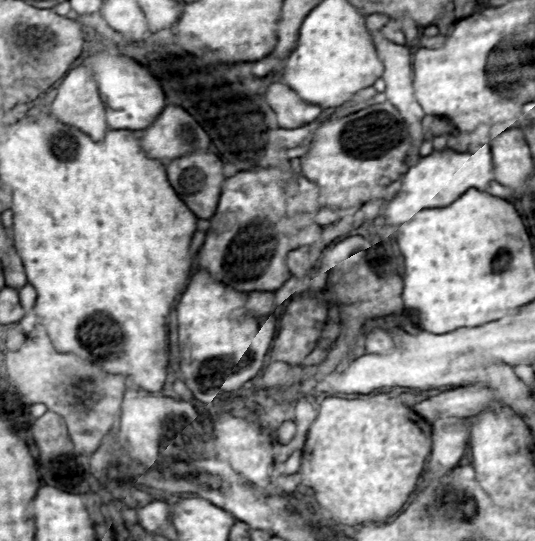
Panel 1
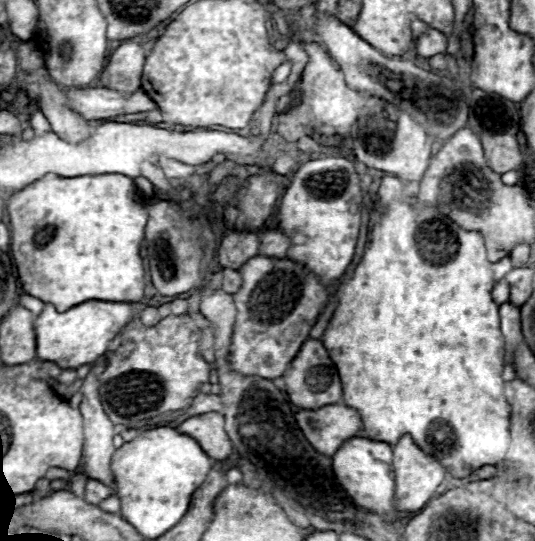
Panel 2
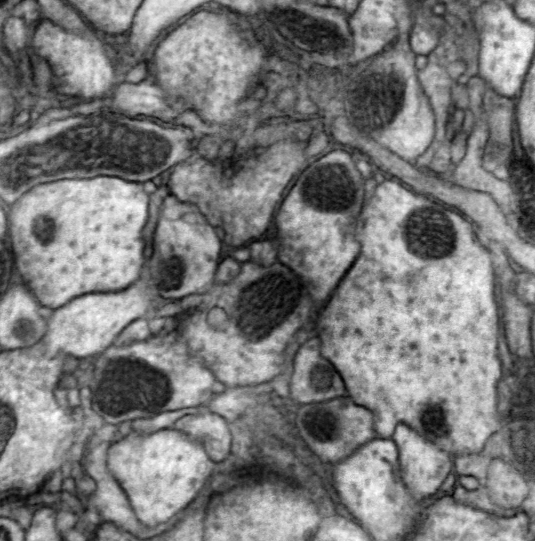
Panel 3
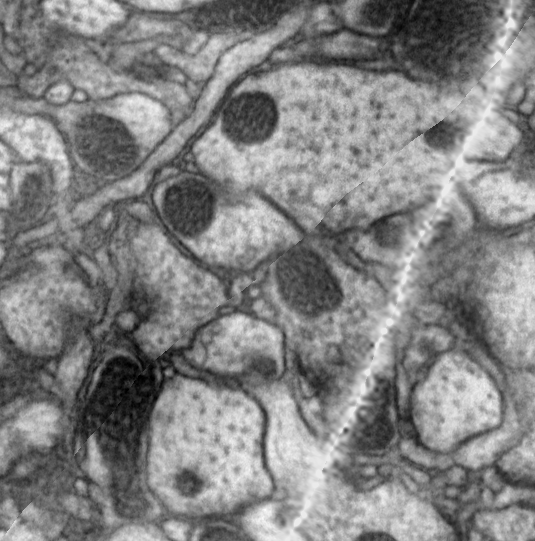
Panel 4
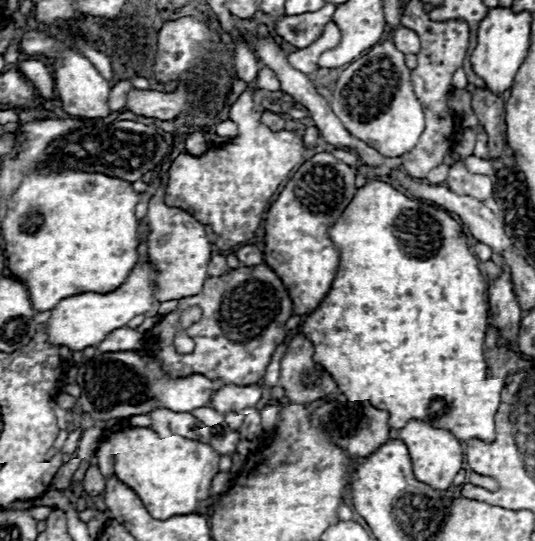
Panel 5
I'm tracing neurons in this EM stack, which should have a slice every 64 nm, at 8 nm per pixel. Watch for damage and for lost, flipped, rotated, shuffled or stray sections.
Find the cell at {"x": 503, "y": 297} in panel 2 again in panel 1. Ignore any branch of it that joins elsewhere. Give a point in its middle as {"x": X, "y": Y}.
{"x": 27, "y": 292}

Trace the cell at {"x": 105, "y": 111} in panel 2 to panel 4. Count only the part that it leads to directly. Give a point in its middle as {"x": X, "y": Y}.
{"x": 73, "y": 365}

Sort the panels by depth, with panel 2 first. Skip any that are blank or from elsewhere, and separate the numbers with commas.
2, 1, 3, 4, 5

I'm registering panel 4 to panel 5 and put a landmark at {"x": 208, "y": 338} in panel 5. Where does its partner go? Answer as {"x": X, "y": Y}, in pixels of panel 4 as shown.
{"x": 329, "y": 330}

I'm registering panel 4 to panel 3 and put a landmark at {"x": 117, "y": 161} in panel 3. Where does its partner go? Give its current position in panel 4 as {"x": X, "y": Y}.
{"x": 138, "y": 399}

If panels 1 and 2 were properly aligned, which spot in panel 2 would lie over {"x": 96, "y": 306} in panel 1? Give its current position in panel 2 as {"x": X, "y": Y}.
{"x": 434, "y": 270}

